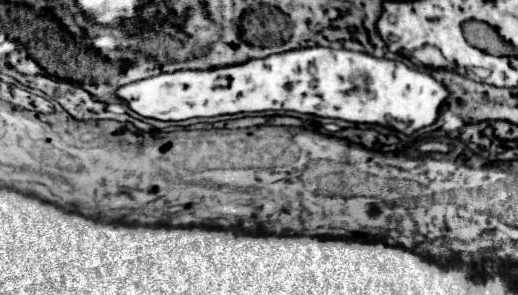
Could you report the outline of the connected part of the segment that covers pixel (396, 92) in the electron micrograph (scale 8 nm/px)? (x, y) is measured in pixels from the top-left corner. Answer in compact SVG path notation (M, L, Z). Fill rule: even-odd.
M300 48L282 54L272 54L268 58L248 60L244 64L232 64L212 70L178 70L170 74L158 74L146 80L138 80L126 86L120 86L116 92L136 114L144 118L158 120L188 120L188 118L212 118L222 114L238 112L266 112L266 110L292 110L300 114L316 114L324 118L342 118L356 124L382 124L390 122L402 124L398 128L406 134L412 134L418 128L430 126L440 110L440 104L448 96L448 90L436 82L428 72L408 68L402 62L374 58L370 54L352 52L352 50L332 50L332 48Z

